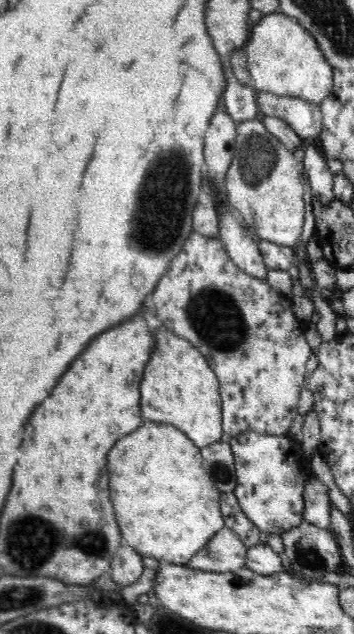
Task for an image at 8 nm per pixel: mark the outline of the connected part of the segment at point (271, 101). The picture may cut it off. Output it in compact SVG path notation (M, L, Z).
M257 91L257 107L261 116L285 121L299 138L315 138L322 133L322 114L319 104L291 96L278 96Z

